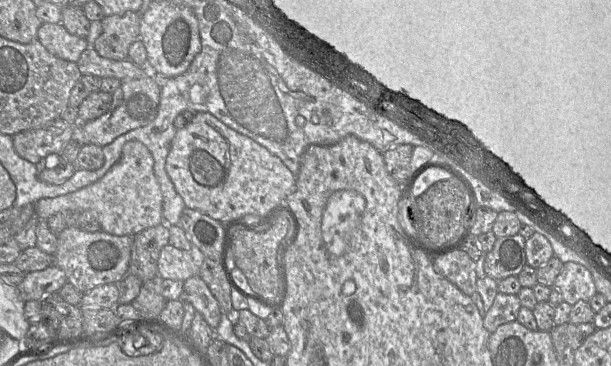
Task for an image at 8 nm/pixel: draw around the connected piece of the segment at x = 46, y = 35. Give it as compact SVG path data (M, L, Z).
M42 23L37 32L37 40L52 55L74 63L87 49L87 40L70 34L61 23Z

